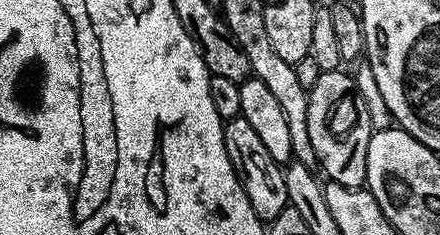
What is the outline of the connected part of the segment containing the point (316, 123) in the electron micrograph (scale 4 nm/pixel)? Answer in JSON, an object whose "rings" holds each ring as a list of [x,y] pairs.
{"rings":[[[335,69],[321,73],[318,83],[308,90],[306,127],[310,127],[310,147],[314,147],[316,165],[328,181],[342,187],[361,188],[367,182],[366,155],[374,132],[370,114],[351,76]]]}

